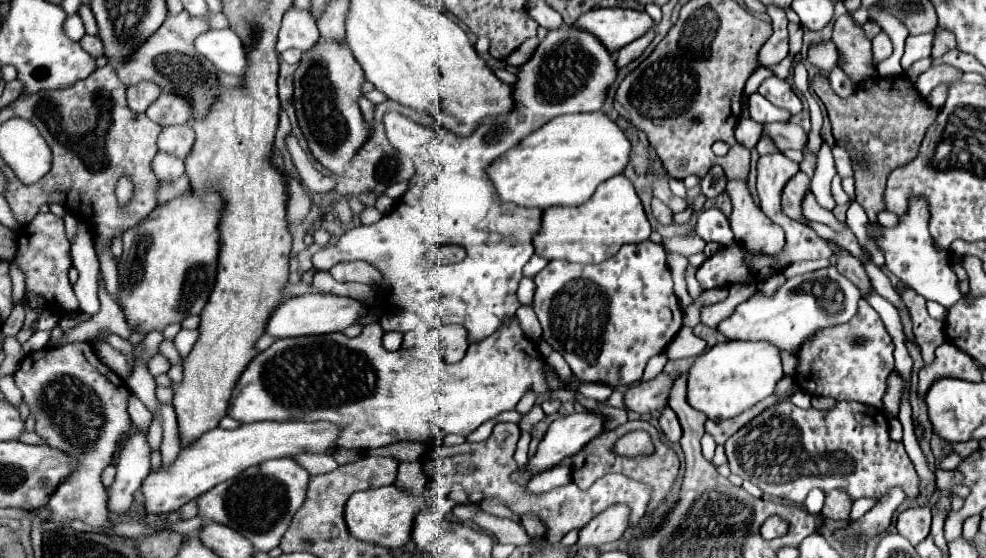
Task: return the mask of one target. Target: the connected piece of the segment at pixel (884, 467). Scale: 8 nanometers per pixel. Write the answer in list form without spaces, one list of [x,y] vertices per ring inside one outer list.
[[[790,400],[778,402],[766,410],[762,410],[756,418],[752,418],[746,426],[742,426],[736,434],[732,434],[724,448],[734,474],[742,476],[756,484],[764,494],[778,496],[790,500],[794,504],[802,504],[810,488],[820,488],[824,492],[832,488],[846,488],[852,500],[862,496],[880,498],[890,486],[904,486],[908,496],[918,496],[918,474],[914,470],[912,460],[908,458],[904,444],[890,440],[886,432],[886,422],[882,410],[870,408],[860,402],[838,402],[834,410],[822,412],[816,408],[802,410],[794,406]]]

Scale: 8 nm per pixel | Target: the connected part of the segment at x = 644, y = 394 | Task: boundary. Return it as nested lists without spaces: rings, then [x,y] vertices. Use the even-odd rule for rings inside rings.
[[[658,374],[654,380],[638,382],[630,386],[624,394],[624,406],[628,412],[648,414],[654,410],[660,410],[666,406],[668,392],[672,388],[672,382],[678,374]]]

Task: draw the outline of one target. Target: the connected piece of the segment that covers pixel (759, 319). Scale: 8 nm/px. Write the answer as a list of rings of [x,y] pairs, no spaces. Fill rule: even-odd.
[[[828,266],[824,270],[818,272],[810,272],[804,276],[794,276],[790,278],[774,296],[766,298],[760,292],[756,292],[748,302],[740,304],[736,308],[736,312],[722,320],[718,324],[718,330],[728,338],[728,340],[768,340],[772,344],[776,344],[782,350],[788,350],[790,356],[794,356],[794,352],[798,350],[798,346],[816,332],[816,328],[822,326],[838,326],[840,322],[846,322],[856,314],[858,310],[858,300],[860,300],[860,290],[842,274],[838,274],[836,268]],[[816,280],[834,280],[838,290],[842,292],[842,302],[838,302],[834,308],[828,308],[828,304],[824,306],[822,298],[816,298],[810,292],[804,292],[804,284],[812,284]]]

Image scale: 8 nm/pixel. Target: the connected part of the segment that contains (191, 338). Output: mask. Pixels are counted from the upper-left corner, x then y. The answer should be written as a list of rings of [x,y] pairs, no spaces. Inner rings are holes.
[[[180,330],[174,338],[174,344],[176,344],[176,350],[180,352],[180,356],[184,358],[190,353],[193,345],[198,339],[198,330]]]

